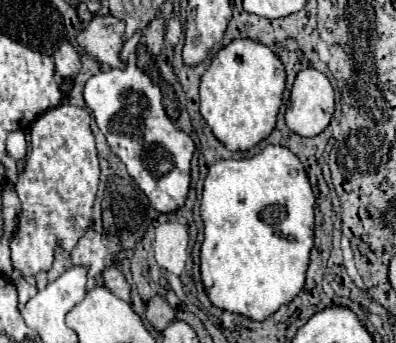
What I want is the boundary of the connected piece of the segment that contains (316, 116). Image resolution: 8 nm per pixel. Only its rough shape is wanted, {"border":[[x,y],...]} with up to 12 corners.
{"border":[[302,69],[292,87],[286,125],[302,137],[328,127],[334,89]]}

